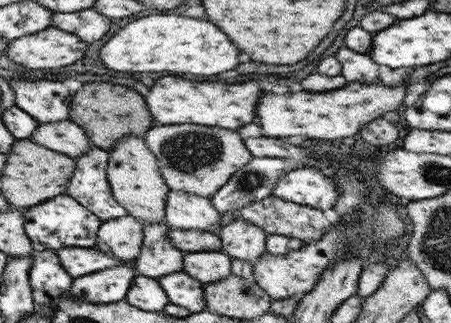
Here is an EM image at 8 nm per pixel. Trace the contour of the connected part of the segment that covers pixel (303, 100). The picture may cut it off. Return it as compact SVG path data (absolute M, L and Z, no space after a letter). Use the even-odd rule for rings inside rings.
M348 82L340 89L324 93L284 93L262 97L262 107L258 107L258 121L266 137L286 138L293 141L341 139L352 137L375 119L392 115L406 97L406 85L402 82L393 87L368 85L368 83Z

